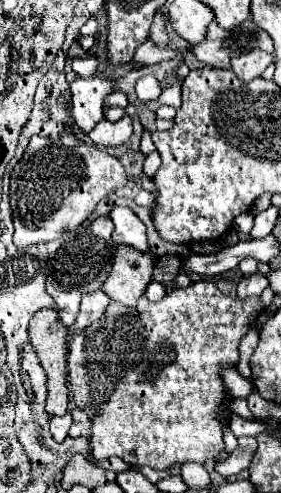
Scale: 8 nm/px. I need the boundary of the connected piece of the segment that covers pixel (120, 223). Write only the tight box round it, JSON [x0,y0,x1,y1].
[110,207,146,251]

